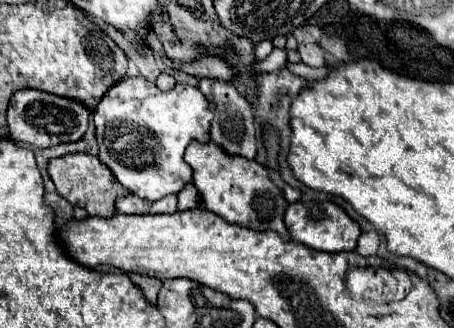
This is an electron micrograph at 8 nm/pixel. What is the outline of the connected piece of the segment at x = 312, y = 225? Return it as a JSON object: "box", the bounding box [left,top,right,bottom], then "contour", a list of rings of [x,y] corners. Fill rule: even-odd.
{"box":[284,200,360,252],"contour":[[[310,200],[310,202],[288,204],[284,214],[284,224],[292,240],[322,252],[350,252],[356,248],[356,240],[360,236],[358,222],[354,222],[338,204],[330,200],[320,200],[320,202]]]}

